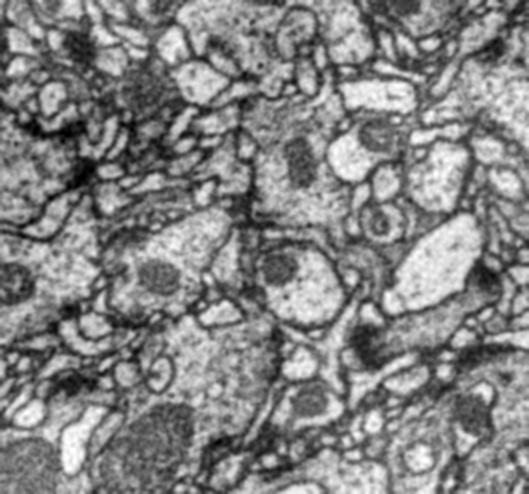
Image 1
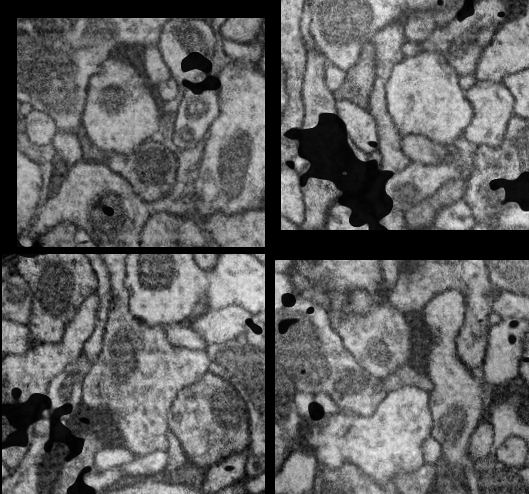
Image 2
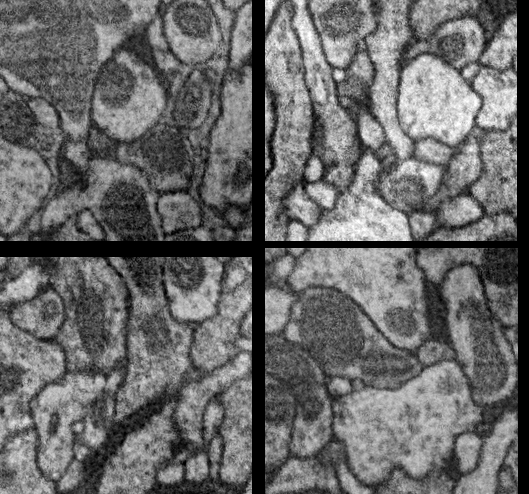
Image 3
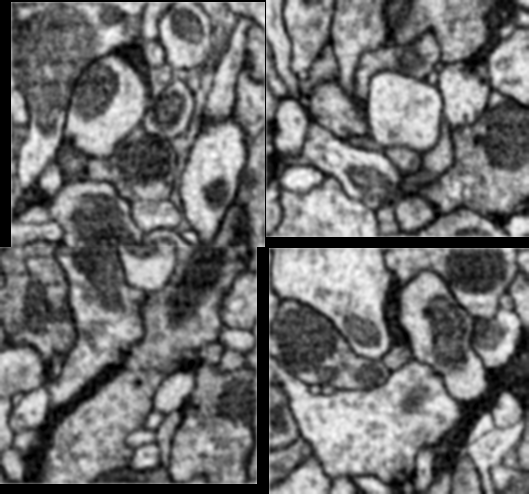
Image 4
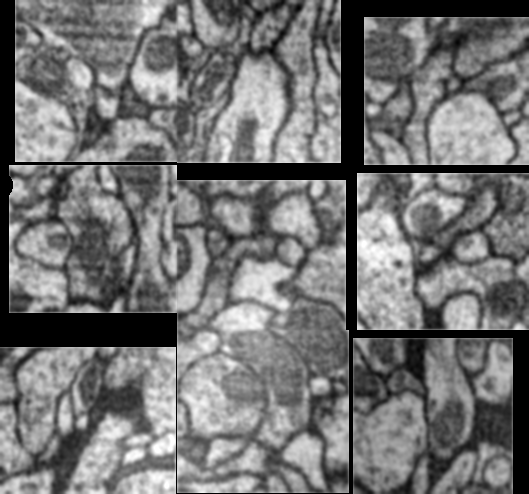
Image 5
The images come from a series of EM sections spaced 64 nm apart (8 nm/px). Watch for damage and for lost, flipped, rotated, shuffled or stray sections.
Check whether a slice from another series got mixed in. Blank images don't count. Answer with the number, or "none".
1

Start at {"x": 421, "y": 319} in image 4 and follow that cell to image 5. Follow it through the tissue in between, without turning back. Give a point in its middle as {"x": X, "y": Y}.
{"x": 451, "y": 404}

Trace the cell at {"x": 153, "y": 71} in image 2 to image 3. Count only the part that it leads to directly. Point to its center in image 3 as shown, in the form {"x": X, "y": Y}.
{"x": 155, "y": 36}

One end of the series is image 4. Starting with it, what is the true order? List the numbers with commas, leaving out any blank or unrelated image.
4, 3, 5, 2

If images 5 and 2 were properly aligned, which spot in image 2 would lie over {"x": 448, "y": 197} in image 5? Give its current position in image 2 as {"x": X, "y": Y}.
{"x": 421, "y": 172}

